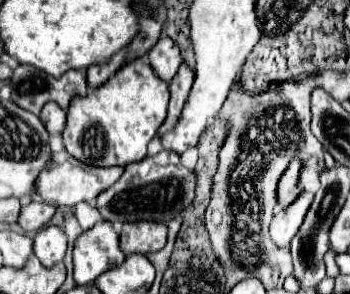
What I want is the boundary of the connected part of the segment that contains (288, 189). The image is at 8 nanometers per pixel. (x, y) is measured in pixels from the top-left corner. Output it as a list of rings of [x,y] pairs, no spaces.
[[[293,157],[289,161],[289,167],[279,177],[279,183],[277,183],[277,209],[289,207],[301,195],[299,171],[301,171],[301,161],[297,157]]]

